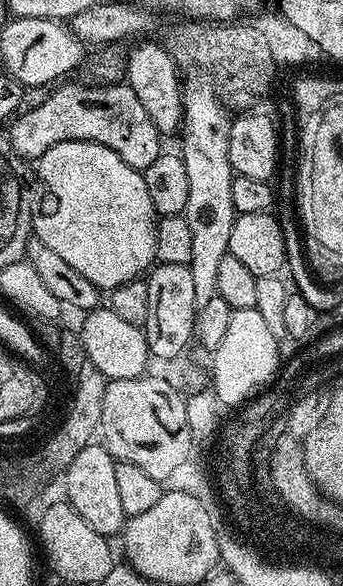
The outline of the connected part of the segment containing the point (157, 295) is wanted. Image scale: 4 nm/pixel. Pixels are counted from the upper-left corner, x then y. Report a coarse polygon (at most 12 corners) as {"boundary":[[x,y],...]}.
{"boundary":[[184,265],[151,266],[151,356],[174,359],[196,335],[198,306]]}

